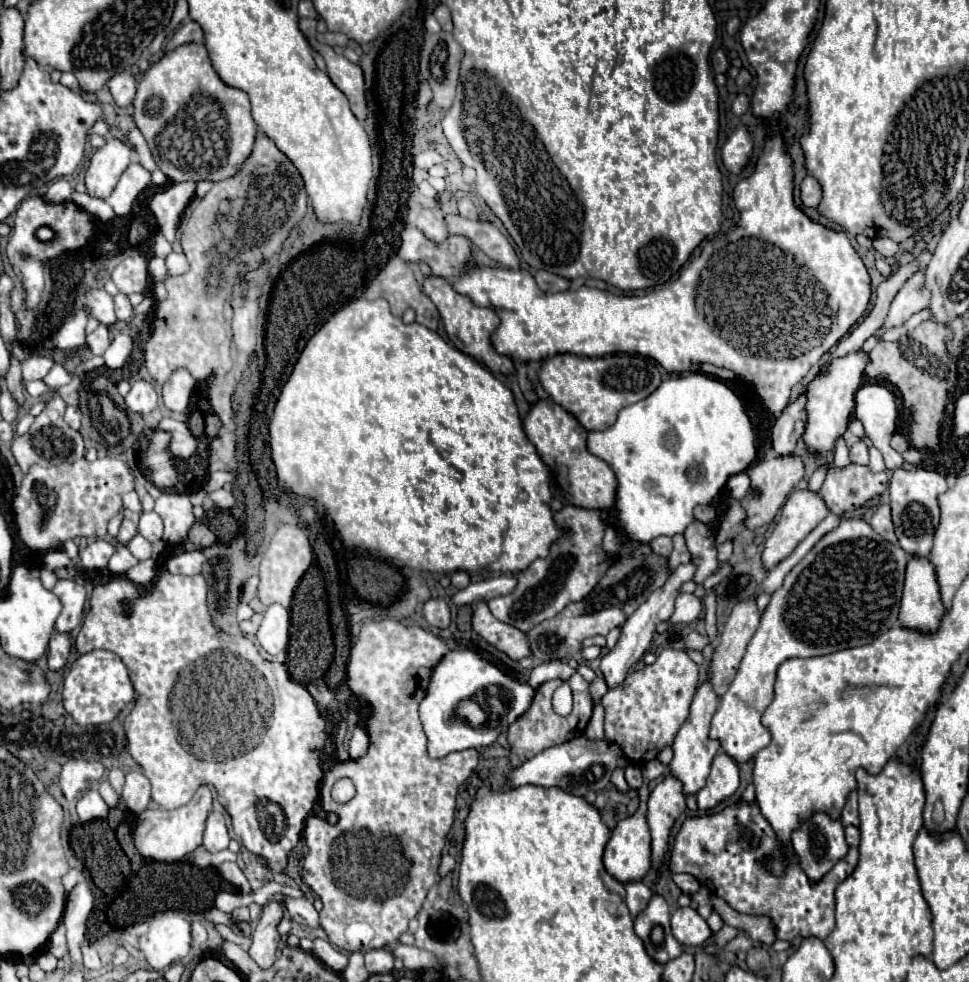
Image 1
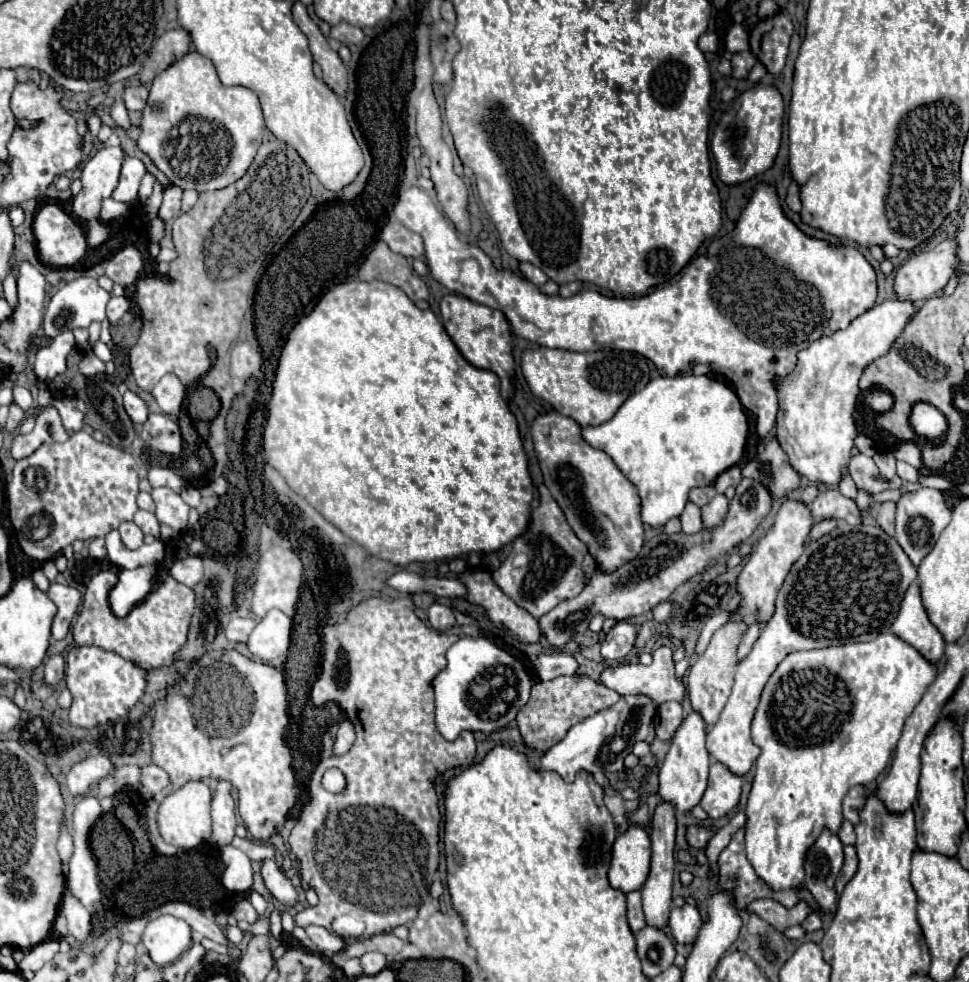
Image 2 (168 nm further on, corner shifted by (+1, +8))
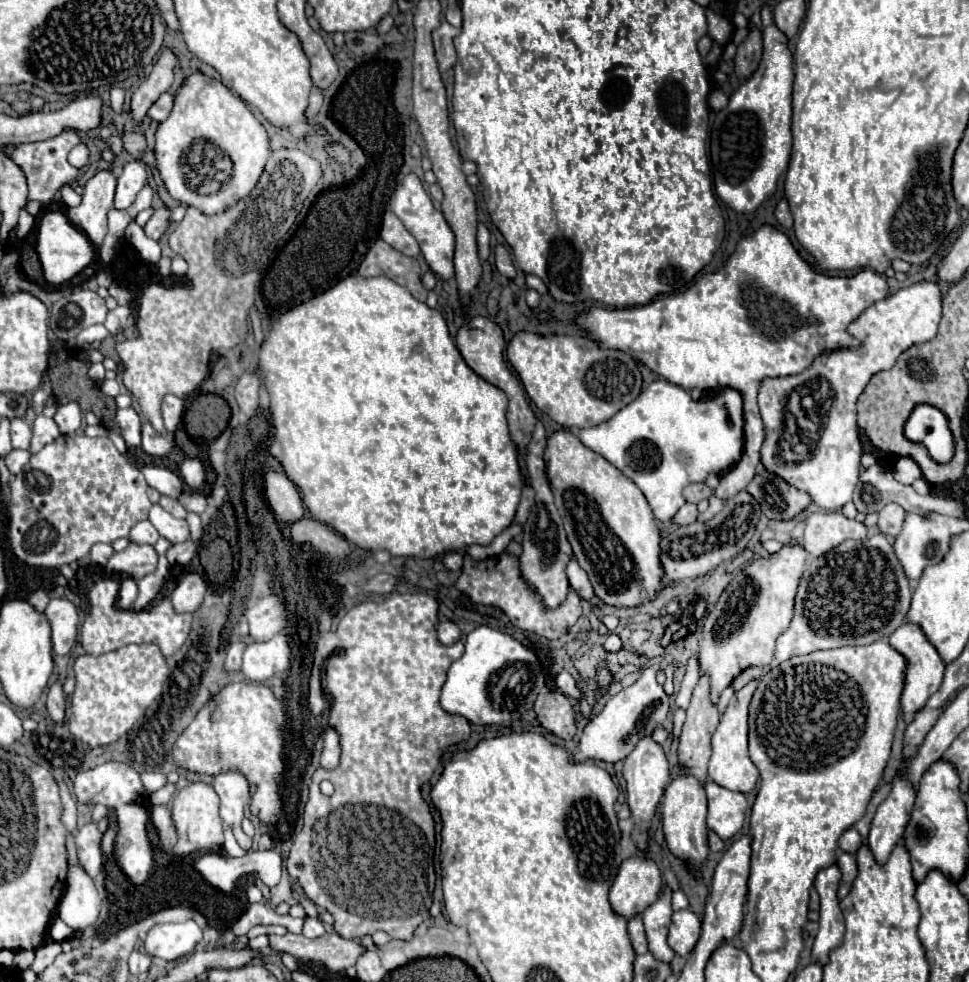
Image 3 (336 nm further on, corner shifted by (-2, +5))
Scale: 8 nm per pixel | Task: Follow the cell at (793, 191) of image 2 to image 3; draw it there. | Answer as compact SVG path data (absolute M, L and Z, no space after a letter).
M781 200L775 208L775 218L777 222L783 226L783 228L791 228L793 226L793 216L789 212L789 206L787 206L787 200Z

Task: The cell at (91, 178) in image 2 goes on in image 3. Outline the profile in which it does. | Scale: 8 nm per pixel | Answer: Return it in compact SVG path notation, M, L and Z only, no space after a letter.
M111 170L97 172L83 188L83 202L77 208L67 210L67 218L73 226L81 228L93 246L101 246L107 234L107 212L113 208L115 176Z

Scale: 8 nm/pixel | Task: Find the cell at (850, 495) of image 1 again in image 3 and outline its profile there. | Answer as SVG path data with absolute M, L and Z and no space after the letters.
M841 510L819 512L809 516L805 524L803 548L809 552L811 558L819 558L819 554L827 554L827 550L833 550L845 540L865 540L865 538L867 528L863 522L845 518Z

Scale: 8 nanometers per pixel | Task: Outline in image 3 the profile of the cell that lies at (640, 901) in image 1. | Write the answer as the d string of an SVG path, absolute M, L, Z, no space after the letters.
M639 916L629 920L629 936L631 936L631 944L633 944L635 954L645 954L647 952L647 938L645 938L643 922Z

